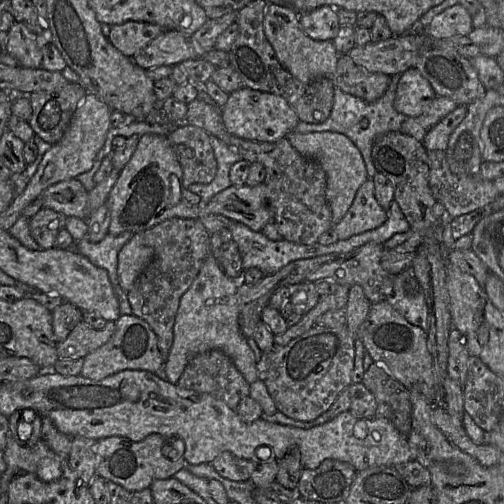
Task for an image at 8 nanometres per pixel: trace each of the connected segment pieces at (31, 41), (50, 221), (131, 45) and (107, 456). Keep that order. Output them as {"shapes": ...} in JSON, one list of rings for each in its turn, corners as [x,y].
{"shapes":[[[[15,22],[7,31],[5,51],[12,55],[19,66],[24,68],[40,68],[42,53],[36,42],[37,35],[23,23]]],[[[42,207],[29,219],[30,233],[42,249],[55,247],[57,234],[65,228],[66,218],[64,214]]],[[[130,20],[112,25],[108,40],[123,55],[132,58],[165,31],[165,28],[156,24]]],[[[150,434],[139,442],[133,442],[120,436],[98,440],[96,444],[97,475],[128,491],[141,491],[150,488],[155,480],[173,477],[187,463],[180,454],[178,454],[179,459],[177,460],[171,460],[163,455],[162,447],[166,439],[159,434]]]]}

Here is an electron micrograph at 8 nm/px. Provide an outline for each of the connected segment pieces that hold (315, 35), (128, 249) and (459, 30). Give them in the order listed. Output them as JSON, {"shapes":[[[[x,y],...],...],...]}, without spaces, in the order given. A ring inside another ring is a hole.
{"shapes":[[[[329,5],[299,14],[299,23],[303,31],[314,40],[332,41],[340,27],[336,9]]],[[[142,232],[134,233],[118,254],[117,276],[124,291],[128,292],[132,288],[154,256],[154,249],[143,244]]],[[[457,3],[436,15],[423,32],[433,39],[445,39],[468,35],[473,29],[469,12]]]]}

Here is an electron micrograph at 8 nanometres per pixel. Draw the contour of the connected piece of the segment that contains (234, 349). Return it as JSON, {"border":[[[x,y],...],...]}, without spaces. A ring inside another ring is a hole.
{"border":[[[209,254],[180,300],[173,329],[173,344],[164,363],[168,382],[176,384],[191,358],[209,350],[224,352],[249,384],[258,379],[254,352],[239,326],[237,289],[238,282],[228,277],[214,255]]]}

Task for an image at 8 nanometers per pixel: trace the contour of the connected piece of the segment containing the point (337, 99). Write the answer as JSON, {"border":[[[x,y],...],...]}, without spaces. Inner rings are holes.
{"border":[[[400,75],[391,76],[385,94],[374,102],[366,102],[358,97],[343,92],[339,87],[335,86],[333,107],[329,117],[325,121],[318,123],[299,121],[294,131],[300,133],[330,131],[344,134],[361,152],[368,177],[373,178],[377,173],[377,169],[371,156],[374,139],[376,136],[381,134],[400,131],[401,125],[405,121],[406,117],[410,117],[399,113],[394,107],[394,99],[399,78]]]}

